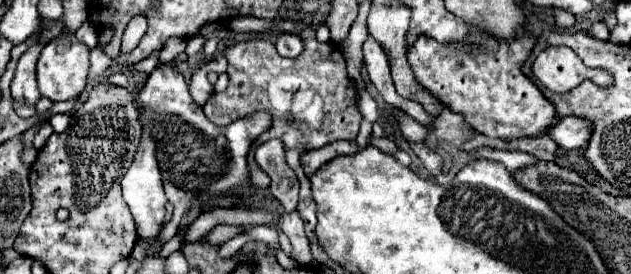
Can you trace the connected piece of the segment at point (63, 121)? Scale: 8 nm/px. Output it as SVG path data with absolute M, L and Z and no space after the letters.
M56 114L52 116L49 119L49 122L51 123L52 128L54 129L54 132L61 133L66 130L66 128L70 124L71 117L72 115L68 114Z

